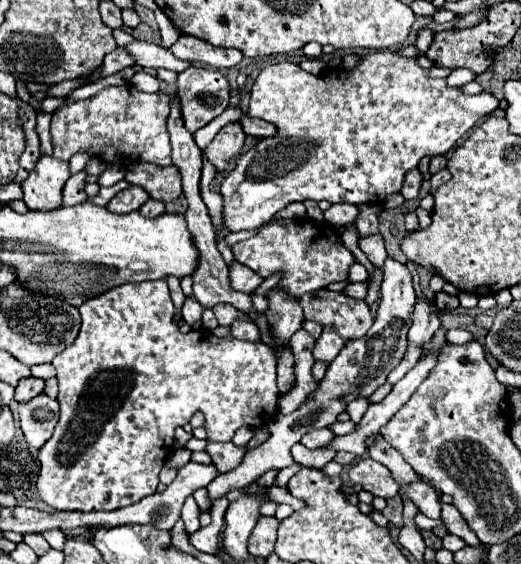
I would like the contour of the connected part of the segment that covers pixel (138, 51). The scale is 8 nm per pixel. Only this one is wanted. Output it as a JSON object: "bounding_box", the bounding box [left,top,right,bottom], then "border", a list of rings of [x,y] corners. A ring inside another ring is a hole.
{"bounding_box":[123,41,189,73],"border":[[[131,41],[129,45],[123,47],[133,59],[137,65],[141,67],[165,67],[165,69],[171,69],[175,73],[181,73],[189,67],[187,61],[181,61],[177,59],[169,49],[163,49],[159,45],[153,45],[153,43],[147,43],[147,41]]]}

